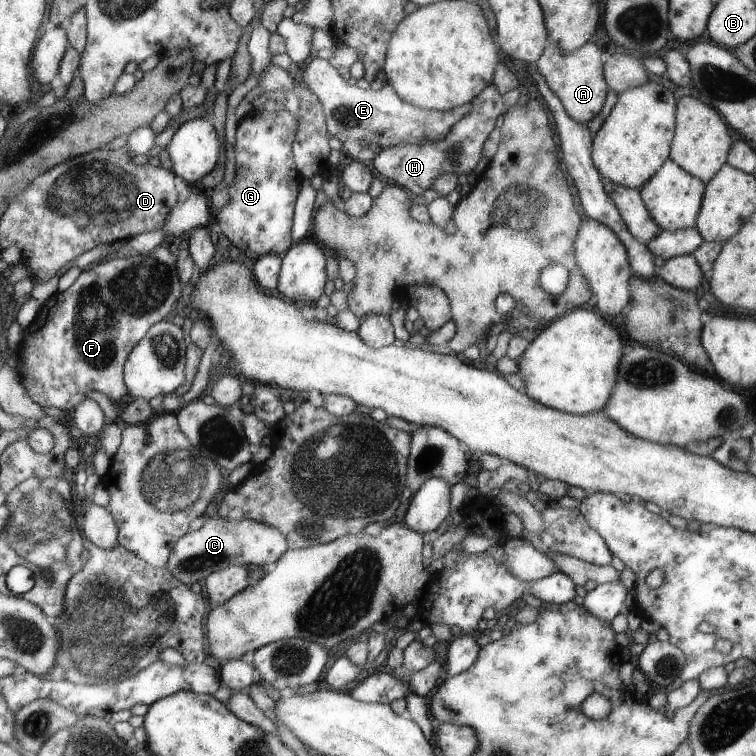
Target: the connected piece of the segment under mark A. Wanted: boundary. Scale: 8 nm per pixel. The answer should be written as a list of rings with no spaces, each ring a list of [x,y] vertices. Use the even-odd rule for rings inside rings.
[[[588,42],[574,52],[564,52],[560,46],[547,43],[546,50],[534,65],[576,122],[586,124],[602,110],[609,86],[606,86],[607,80],[604,80],[602,74],[602,52],[595,43]]]

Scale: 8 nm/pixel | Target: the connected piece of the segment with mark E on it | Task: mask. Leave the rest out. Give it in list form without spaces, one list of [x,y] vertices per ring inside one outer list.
[[[313,59],[306,67],[301,66],[302,80],[306,86],[320,98],[325,112],[327,131],[342,142],[344,149],[353,159],[360,162],[372,162],[386,148],[396,144],[436,143],[444,140],[451,128],[459,123],[472,104],[464,104],[447,111],[426,110],[404,102],[395,88],[388,83],[380,90],[368,87],[362,89],[338,74],[327,60]]]

